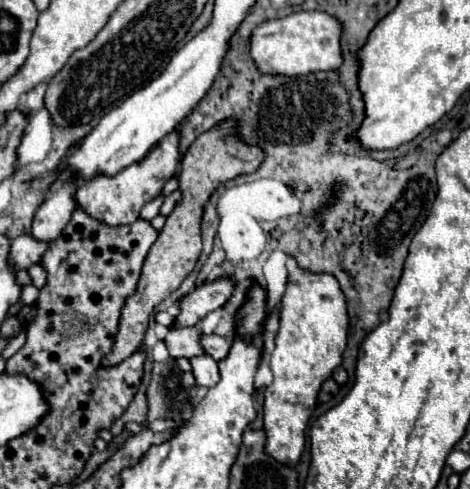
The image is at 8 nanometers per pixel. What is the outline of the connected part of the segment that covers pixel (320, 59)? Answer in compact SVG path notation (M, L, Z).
M294 12L290 16L262 22L250 40L250 54L264 74L300 76L320 70L336 70L342 66L344 56L340 48L342 22L326 12Z

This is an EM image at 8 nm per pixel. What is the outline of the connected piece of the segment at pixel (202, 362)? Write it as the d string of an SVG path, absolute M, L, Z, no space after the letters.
M202 354L202 356L196 356L190 360L192 362L192 372L196 376L196 384L198 386L206 386L206 388L212 388L218 384L220 380L220 372L218 372L218 362L208 356L208 354Z

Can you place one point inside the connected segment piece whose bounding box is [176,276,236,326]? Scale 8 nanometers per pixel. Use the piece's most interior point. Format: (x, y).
(211, 295)

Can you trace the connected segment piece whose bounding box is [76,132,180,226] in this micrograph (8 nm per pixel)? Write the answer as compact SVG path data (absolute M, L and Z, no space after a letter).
M170 132L166 138L160 140L140 162L134 162L132 166L120 170L114 176L96 174L90 180L80 180L76 190L78 206L88 210L94 218L100 218L100 222L108 222L110 226L120 224L132 224L140 218L140 210L144 204L154 200L166 180L170 180L180 166L180 132Z

